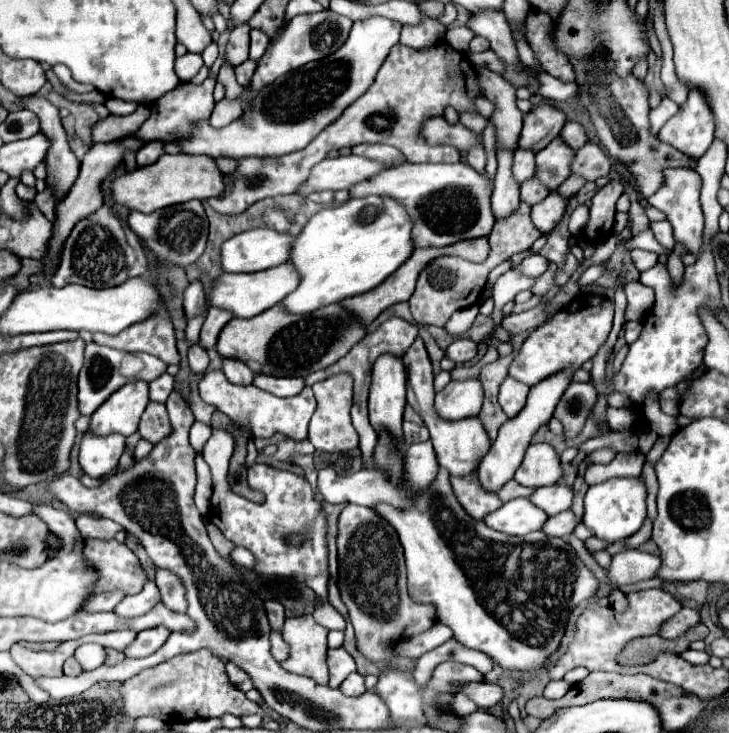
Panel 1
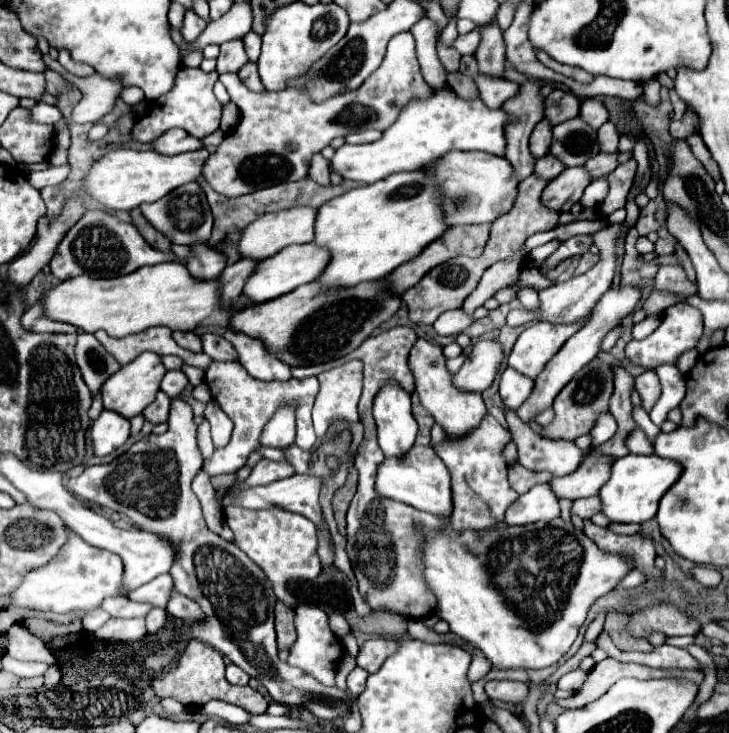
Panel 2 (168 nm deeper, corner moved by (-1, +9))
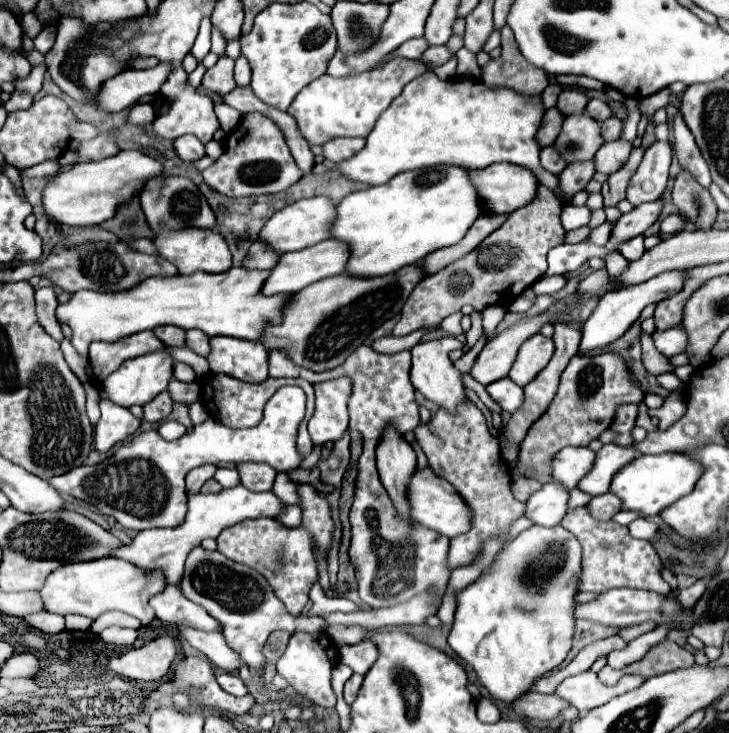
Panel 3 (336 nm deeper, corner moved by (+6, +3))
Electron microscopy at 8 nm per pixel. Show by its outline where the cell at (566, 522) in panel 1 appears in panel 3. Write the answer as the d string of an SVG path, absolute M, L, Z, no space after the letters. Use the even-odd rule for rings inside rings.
M604 493L604 495L594 497L594 499L588 503L588 509L590 509L590 513L592 513L594 519L598 519L598 521L608 521L608 519L612 519L618 511L622 511L622 501L620 501L620 497L616 497L614 493Z

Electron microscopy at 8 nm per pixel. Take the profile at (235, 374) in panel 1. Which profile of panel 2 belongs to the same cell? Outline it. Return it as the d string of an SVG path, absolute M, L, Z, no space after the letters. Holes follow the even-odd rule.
M205 333L205 335L201 335L201 341L203 341L203 351L213 361L237 361L237 357L239 357L235 347L223 335Z

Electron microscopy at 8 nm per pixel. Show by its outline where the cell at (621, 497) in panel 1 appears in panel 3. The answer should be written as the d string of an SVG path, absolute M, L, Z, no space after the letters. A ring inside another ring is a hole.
M660 453L660 455L642 455L628 463L620 473L616 473L610 491L622 499L622 509L640 511L644 517L658 515L662 509L674 501L688 495L696 481L702 475L702 465L696 459L690 459L684 453Z

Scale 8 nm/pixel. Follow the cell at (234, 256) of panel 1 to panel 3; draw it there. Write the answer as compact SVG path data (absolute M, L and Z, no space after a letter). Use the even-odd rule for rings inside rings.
M310 197L310 199L300 199L280 211L276 211L268 223L264 225L260 233L260 241L276 249L278 253L288 253L288 251L298 251L310 245L316 245L324 239L330 237L332 223L336 219L336 205L332 205L332 199L328 197Z

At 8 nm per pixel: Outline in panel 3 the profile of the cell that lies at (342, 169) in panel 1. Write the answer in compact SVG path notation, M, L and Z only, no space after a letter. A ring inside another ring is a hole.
M426 71L418 75L414 81L410 81L404 91L392 101L392 105L382 113L382 117L376 121L372 133L366 139L366 147L342 163L330 163L324 161L326 167L338 167L348 179L362 181L368 185L384 185L394 175L428 167L428 165L440 165L440 163L452 163L468 169L484 169L494 163L514 163L528 167L536 173L538 181L542 185L548 185L554 193L558 193L558 175L548 173L540 165L540 145L536 141L536 133L540 129L542 117L544 117L544 103L540 95L524 97L516 93L514 89L506 87L488 87L482 79L468 79L468 77L454 77L448 81L438 79L432 71Z

